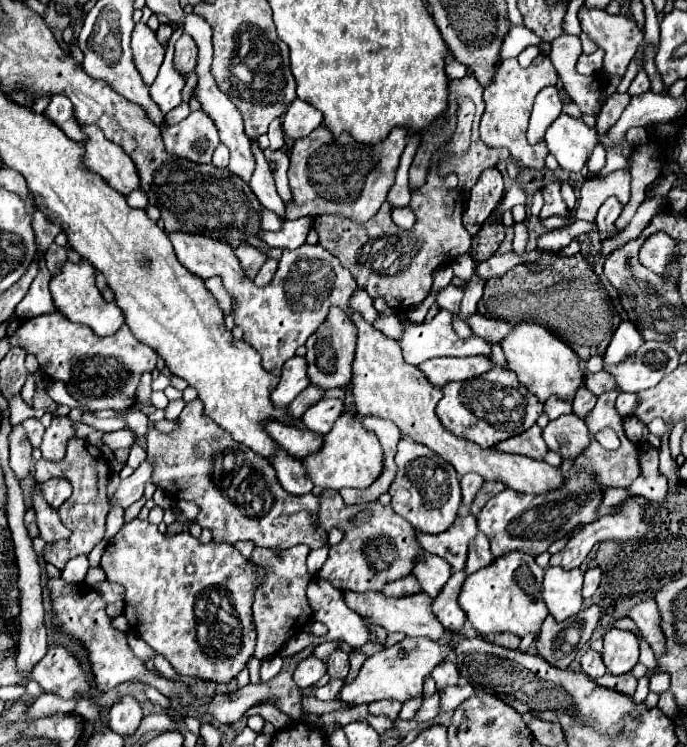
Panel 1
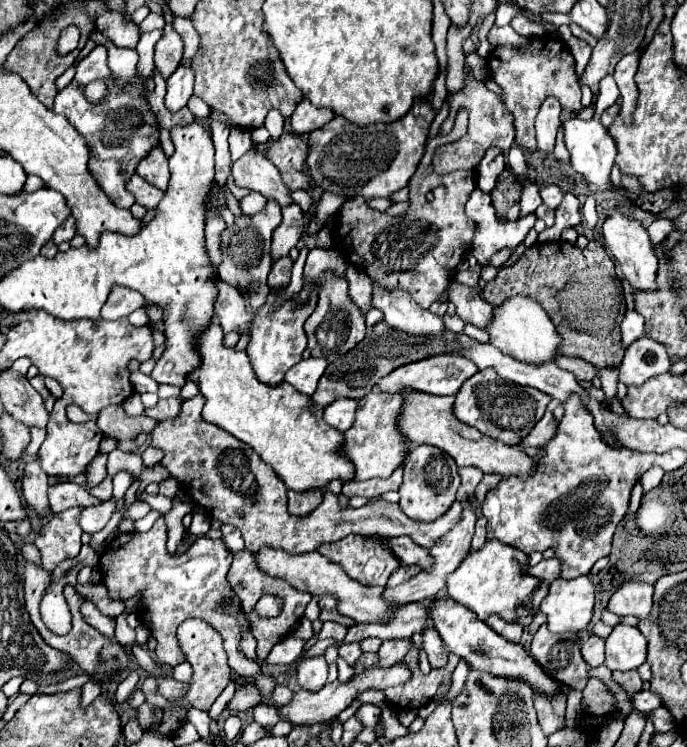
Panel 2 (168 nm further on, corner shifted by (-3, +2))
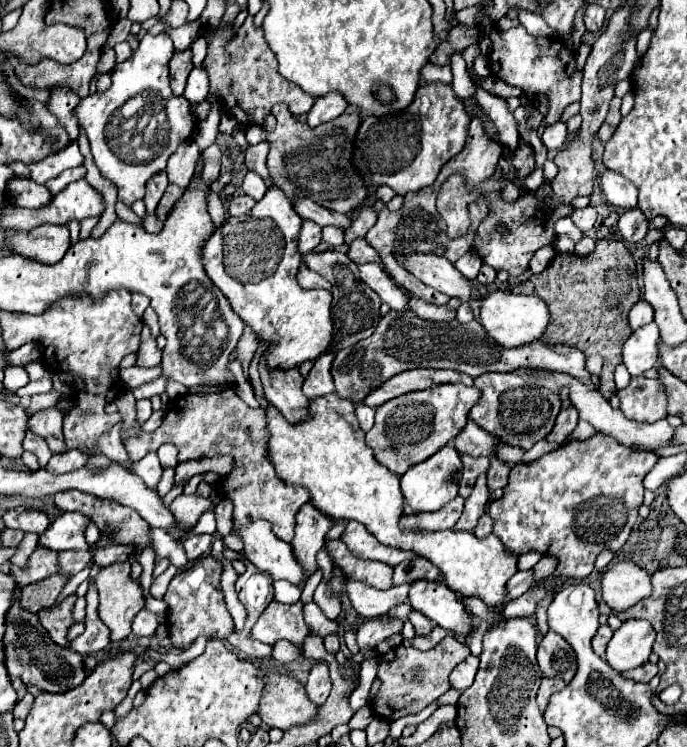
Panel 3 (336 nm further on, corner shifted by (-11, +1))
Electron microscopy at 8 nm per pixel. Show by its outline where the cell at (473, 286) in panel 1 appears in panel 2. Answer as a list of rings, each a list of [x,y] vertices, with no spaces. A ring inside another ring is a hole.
[[[475,189],[465,205],[467,217],[477,223],[477,231],[471,241],[471,255],[477,259],[481,267],[487,265],[489,257],[505,247],[515,249],[527,235],[527,231],[535,225],[535,215],[527,215],[513,223],[499,223],[495,209],[491,205],[491,197],[479,189]]]

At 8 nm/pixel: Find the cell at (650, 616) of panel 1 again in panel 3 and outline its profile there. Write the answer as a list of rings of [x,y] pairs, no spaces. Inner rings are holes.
[[[631,560],[609,566],[601,578],[603,600],[613,612],[623,612],[651,594],[649,574]]]

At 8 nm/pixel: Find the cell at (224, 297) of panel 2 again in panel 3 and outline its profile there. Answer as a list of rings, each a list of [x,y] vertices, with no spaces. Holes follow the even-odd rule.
[[[245,326],[245,332],[243,332],[243,336],[241,336],[239,344],[237,344],[235,354],[237,354],[237,360],[243,366],[243,374],[247,376],[247,380],[249,380],[249,364],[251,364],[251,360],[255,356],[255,350],[257,350],[257,338],[251,332],[251,328]]]

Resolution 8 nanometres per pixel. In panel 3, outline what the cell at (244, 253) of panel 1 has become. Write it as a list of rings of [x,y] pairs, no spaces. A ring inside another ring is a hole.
[[[303,220],[303,228],[299,234],[299,252],[301,254],[311,252],[319,242],[321,242],[321,226],[317,226],[315,222]]]

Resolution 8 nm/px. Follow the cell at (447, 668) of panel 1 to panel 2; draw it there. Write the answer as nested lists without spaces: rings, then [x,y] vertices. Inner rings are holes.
[[[429,627],[423,631],[423,647],[427,651],[427,657],[433,669],[441,669],[443,665],[447,665],[447,649],[439,633],[435,633],[435,629]]]

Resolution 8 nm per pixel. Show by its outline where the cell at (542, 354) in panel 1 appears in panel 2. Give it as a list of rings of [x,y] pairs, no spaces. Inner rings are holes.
[[[513,297],[501,307],[495,309],[493,321],[485,327],[489,331],[489,343],[493,343],[499,351],[507,353],[509,357],[515,357],[517,361],[531,363],[531,365],[545,365],[551,363],[559,355],[559,345],[561,345],[561,335],[557,333],[555,325],[547,317],[547,313],[539,307],[529,297]]]

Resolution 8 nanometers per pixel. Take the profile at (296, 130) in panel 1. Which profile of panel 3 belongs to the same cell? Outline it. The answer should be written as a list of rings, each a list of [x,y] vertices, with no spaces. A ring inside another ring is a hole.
[[[331,92],[331,94],[325,94],[325,96],[319,96],[311,108],[311,112],[307,114],[307,124],[311,128],[323,124],[323,122],[329,122],[337,116],[341,116],[347,108],[347,100],[343,98],[343,94],[339,92]]]

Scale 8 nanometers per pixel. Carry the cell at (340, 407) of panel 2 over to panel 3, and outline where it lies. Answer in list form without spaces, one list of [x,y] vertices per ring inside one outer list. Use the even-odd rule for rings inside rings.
[[[357,404],[357,406],[355,406],[355,416],[357,416],[359,426],[361,426],[363,432],[371,430],[371,426],[373,426],[373,416],[375,416],[375,410],[373,410],[373,408],[369,408],[369,406],[365,406],[365,404]]]

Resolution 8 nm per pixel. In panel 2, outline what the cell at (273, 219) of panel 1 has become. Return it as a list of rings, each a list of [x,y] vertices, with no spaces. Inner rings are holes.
[[[249,193],[239,201],[239,207],[245,215],[253,215],[253,213],[261,213],[261,209],[265,209],[267,199],[261,193]]]

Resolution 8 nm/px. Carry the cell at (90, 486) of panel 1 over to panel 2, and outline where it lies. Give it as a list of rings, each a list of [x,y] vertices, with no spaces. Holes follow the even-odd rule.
[[[75,507],[55,513],[51,521],[37,535],[35,547],[41,551],[45,571],[53,571],[61,561],[79,555],[83,535],[83,529],[79,529],[81,511],[83,509]]]

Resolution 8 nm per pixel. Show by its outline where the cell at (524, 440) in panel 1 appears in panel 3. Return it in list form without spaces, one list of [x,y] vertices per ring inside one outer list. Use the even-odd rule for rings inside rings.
[[[569,406],[569,408],[563,408],[557,416],[557,424],[553,428],[553,432],[547,436],[549,442],[557,442],[557,444],[563,444],[565,438],[573,432],[573,428],[577,426],[577,410],[575,406]]]

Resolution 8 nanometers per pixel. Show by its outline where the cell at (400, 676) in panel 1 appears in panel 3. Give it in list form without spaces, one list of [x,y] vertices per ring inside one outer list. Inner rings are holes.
[[[267,672],[263,698],[259,700],[257,714],[273,728],[289,730],[317,714],[317,706],[307,698],[305,688],[287,674]]]

